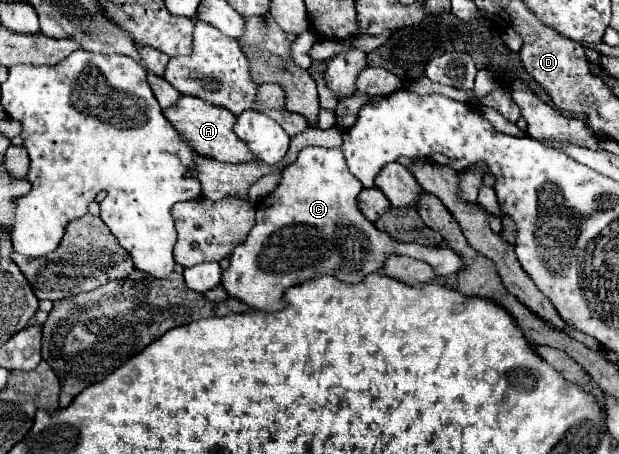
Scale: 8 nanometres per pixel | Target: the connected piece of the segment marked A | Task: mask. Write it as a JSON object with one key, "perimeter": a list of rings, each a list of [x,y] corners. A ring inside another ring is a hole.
{"perimeter":[[[183,95],[179,97],[179,101],[165,111],[167,121],[171,121],[171,125],[175,127],[175,131],[187,139],[187,143],[205,157],[217,159],[217,161],[225,161],[225,163],[261,163],[251,151],[249,147],[235,135],[233,127],[237,123],[237,117],[223,109],[223,107],[215,107],[215,105],[207,105],[197,97],[189,97]]]}

